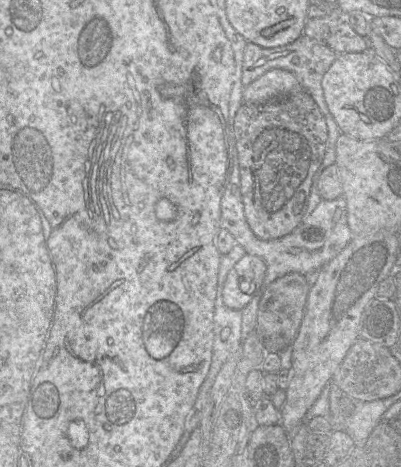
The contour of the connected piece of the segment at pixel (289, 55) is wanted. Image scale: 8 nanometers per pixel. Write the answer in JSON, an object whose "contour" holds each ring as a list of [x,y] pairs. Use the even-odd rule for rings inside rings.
{"contour":[[[305,34],[290,44],[276,48],[264,48],[255,43],[247,42],[242,64],[242,84],[245,87],[272,69],[287,70],[297,78],[302,89],[310,94],[319,109],[322,109],[325,114],[329,114],[330,117],[333,117],[324,98],[322,79],[338,55],[339,54],[328,47],[324,41],[317,41]]]}

